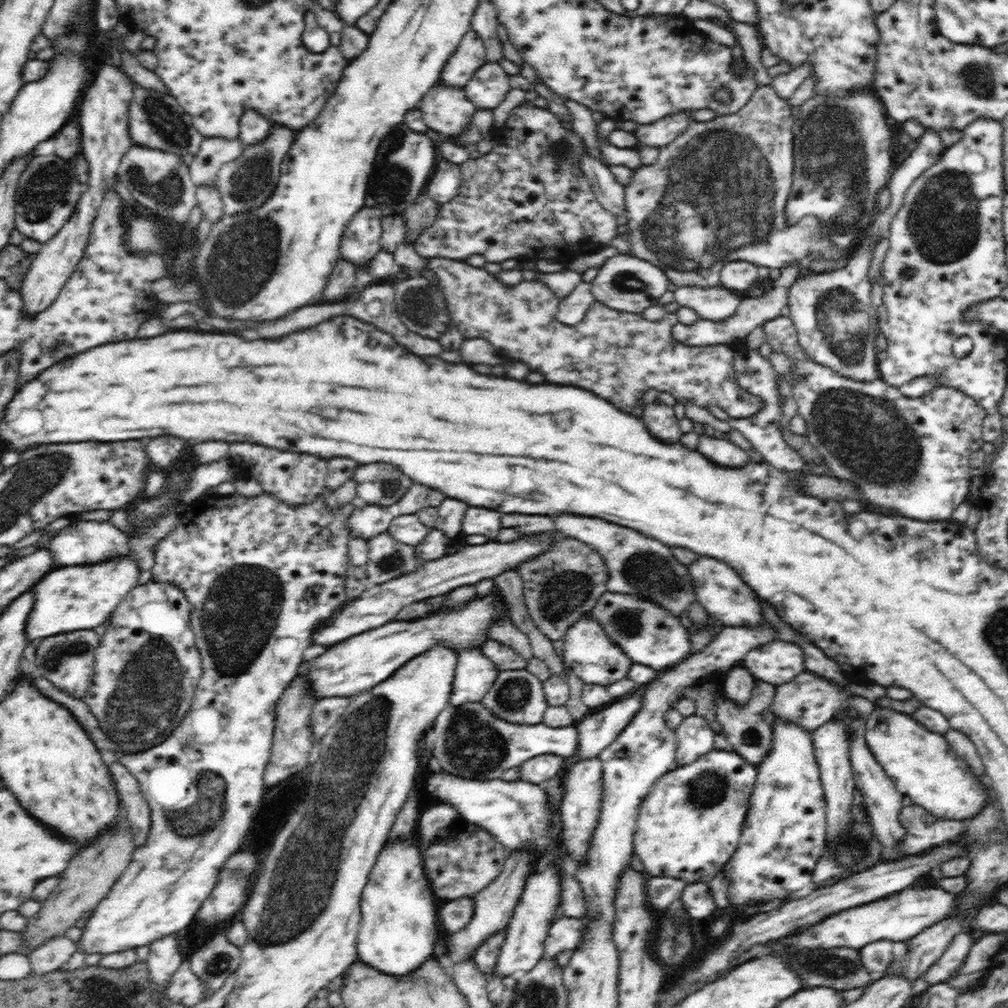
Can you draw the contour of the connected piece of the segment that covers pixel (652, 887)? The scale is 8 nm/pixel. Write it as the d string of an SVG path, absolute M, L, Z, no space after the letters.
M652 875L646 877L645 885L647 904L655 911L670 906L676 898L680 898L682 890L688 886L684 880Z

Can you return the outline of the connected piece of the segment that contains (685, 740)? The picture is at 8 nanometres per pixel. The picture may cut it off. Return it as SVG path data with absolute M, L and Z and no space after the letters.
M696 714L684 717L675 732L678 737L675 763L678 767L692 764L696 758L714 750L716 733L709 728L704 718Z

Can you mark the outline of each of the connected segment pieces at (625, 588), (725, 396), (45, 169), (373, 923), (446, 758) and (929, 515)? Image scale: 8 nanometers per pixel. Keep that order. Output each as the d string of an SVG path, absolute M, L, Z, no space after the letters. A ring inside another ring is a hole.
M560 514L554 518L554 522L556 522L556 528L568 538L586 542L596 552L600 552L600 556L606 562L606 569L608 569L606 590L613 593L636 595L640 599L652 601L678 618L682 613L688 614L688 607L696 598L694 584L688 574L688 568L682 566L676 558L672 558L672 552L668 546L664 546L658 540L646 538L636 530L614 526L600 518Z
M432 258L432 259L428 259L427 262L428 262L429 268L432 271L434 271L434 274L436 274L439 280L438 281L438 283L440 284L439 289L444 293L446 306L447 306L447 313L449 314L449 316L451 316L451 319L454 321L454 327L460 330L460 334L462 334L464 338L484 338L484 340L488 340L488 342L490 342L490 344L494 344L496 348L502 348L502 350L506 352L506 356L510 356L510 358L514 358L514 360L520 360L520 362L524 362L524 364L526 364L526 366L528 366L530 370L536 370L536 372L542 372L542 374L544 374L544 380L546 380L546 382L550 382L550 384L564 384L564 386L576 386L576 388L584 388L584 390L590 390L590 392L594 392L594 394L598 394L600 398L604 398L604 400L608 400L608 402L612 402L612 404L614 404L616 408L622 408L622 410L624 410L626 414L630 414L630 412L634 410L634 406L638 404L638 401L640 400L640 398L642 398L642 395L644 395L646 391L650 391L653 395L658 392L669 392L670 394L672 394L672 396L674 396L676 401L682 402L682 404L688 404L688 402L690 402L690 404L696 404L696 406L700 406L700 408L707 408L707 406L710 406L710 405L716 406L716 408L722 408L722 410L724 410L724 412L727 412L731 418L748 418L752 416L752 414L756 414L756 412L758 412L758 410L762 408L762 400L760 400L760 398L754 396L753 394L747 393L743 388L740 388L740 386L738 386L738 383L736 383L736 377L734 377L734 347L735 346L722 345L722 344L714 344L714 346L686 346L682 344L680 341L676 341L672 335L673 326L676 325L677 322L679 322L678 317L675 315L675 313L666 314L665 317L663 317L659 321L648 321L647 319L644 319L642 315L640 315L640 313L636 314L636 313L630 313L630 312L617 311L612 308L608 308L608 306L606 306L604 303L600 303L599 301L595 300L590 305L590 308L586 311L585 317L583 318L582 322L579 322L577 326L566 326L562 324L562 322L558 322L555 317L561 298L559 296L556 296L556 294L554 294L554 292L550 290L550 287L547 284L538 282L536 280L534 281L523 280L521 283L517 285L508 287L507 285L503 285L502 283L498 282L496 280L495 275L486 272L484 268L474 268L474 266L468 266L468 264L466 264L466 262L464 261L452 261L446 258ZM606 364L608 364L608 382L616 382L616 386L612 386L610 390L602 390L602 388L600 388L600 386L602 386L602 378L606 376L606 372L604 372L604 370L606 370Z
M32 156L20 175L16 195L15 230L26 239L46 243L68 223L87 186L76 178L75 158L59 156Z
M388 838L384 844L384 850L380 850L372 866L372 872L360 896L361 922L357 936L357 954L364 964L384 974L408 976L410 972L418 970L418 966L422 966L428 958L434 956L434 944L436 944L439 925L437 923L439 904L425 875L421 856L422 852L415 842L405 844L399 838L394 840Z
M478 702L450 705L448 710L440 714L440 718L436 718L434 734L434 756L440 760L442 768L454 776L474 780L500 779L505 770L520 767L520 764L534 756L554 754L566 759L578 750L576 724L562 728L550 728L543 722L535 725L514 724L494 716ZM478 744L480 750L476 750Z
M790 316L767 320L763 327L765 342L772 350L792 358L794 369L786 391L794 396L797 413L806 421L804 435L820 452L832 475L854 482L872 504L886 510L898 510L902 516L924 522L951 519L952 512L968 494L972 471L968 464L970 453L980 450L985 443L982 424L986 409L952 387L940 386L920 398L908 398L899 388L886 384L881 378L866 382L838 374L805 356L797 342L797 331Z

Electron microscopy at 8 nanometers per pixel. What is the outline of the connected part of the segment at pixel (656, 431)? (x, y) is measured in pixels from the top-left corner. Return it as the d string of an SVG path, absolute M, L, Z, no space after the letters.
M652 399L644 409L644 424L648 432L668 444L674 444L680 440L682 432L678 426L678 419L674 416L674 409L669 405L657 404Z

